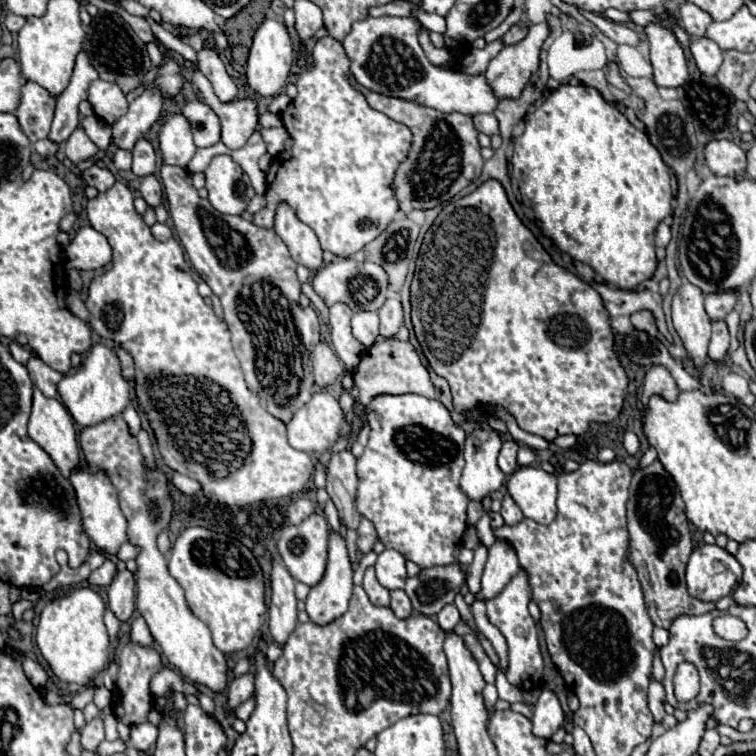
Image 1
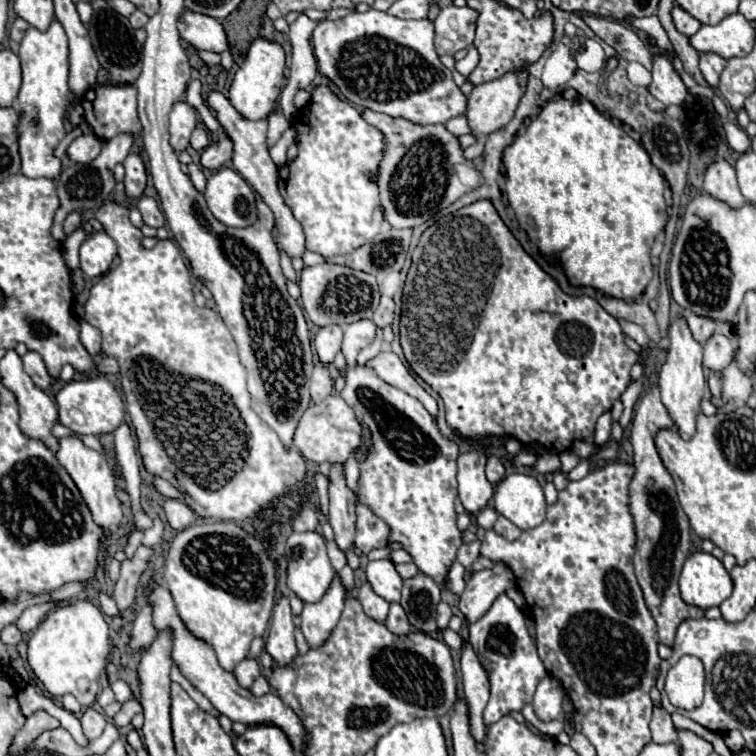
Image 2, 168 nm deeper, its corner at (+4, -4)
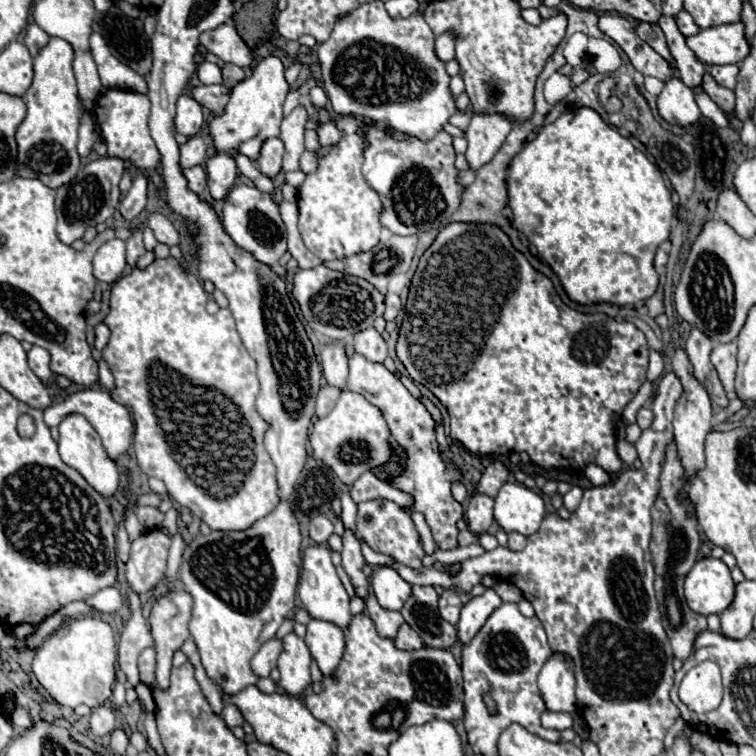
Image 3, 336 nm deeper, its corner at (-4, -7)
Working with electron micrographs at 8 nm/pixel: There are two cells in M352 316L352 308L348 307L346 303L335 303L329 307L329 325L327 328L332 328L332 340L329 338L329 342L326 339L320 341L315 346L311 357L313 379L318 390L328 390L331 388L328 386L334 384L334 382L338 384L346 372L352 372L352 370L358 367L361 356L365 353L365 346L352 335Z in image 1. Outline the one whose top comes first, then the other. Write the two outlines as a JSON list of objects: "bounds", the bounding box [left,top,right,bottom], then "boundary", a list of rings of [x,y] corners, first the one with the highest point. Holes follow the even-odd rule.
[{"bounds":[329,303,365,372],"boundary":[[[335,303],[329,307],[329,325],[332,328],[332,340],[329,338],[331,347],[345,365],[346,372],[358,367],[361,356],[365,353],[365,346],[358,342],[351,330],[352,308],[346,303]]]},{"bounds":[312,339,346,390],"boundary":[[[323,339],[312,352],[313,379],[318,390],[328,390],[330,384],[338,384],[346,373],[345,365],[341,362],[336,351],[328,340]]]}]

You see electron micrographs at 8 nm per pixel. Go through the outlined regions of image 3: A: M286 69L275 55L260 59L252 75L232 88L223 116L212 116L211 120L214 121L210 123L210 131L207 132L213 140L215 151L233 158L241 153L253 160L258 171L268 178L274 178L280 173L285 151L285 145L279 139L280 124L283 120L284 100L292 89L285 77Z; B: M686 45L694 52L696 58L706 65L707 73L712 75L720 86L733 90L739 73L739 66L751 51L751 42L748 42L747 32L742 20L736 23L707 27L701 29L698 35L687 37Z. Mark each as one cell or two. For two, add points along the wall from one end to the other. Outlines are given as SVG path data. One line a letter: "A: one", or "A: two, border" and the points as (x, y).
A: two, border (278, 138), (275, 136), (266, 138), (260, 145), (259, 152), (254, 160)
B: two, border (737, 64), (708, 64), (706, 66)

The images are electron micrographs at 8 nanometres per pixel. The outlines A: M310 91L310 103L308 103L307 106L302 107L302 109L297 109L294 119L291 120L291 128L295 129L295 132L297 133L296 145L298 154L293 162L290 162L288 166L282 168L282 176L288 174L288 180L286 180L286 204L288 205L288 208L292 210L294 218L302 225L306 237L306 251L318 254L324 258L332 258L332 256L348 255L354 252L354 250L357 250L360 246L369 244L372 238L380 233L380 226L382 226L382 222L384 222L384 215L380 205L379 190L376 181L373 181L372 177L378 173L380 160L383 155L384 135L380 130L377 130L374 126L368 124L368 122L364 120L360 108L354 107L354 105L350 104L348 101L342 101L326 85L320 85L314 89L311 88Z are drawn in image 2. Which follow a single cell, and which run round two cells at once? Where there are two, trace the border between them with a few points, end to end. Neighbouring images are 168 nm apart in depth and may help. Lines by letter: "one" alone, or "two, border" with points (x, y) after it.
A: one

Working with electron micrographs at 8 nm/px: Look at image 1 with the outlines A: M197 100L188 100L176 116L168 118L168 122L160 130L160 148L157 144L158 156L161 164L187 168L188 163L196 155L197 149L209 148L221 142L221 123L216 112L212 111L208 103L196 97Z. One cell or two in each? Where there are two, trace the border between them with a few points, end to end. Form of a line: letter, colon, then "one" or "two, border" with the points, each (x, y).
A: two, border (180, 111), (189, 124), (193, 143), (197, 148)

